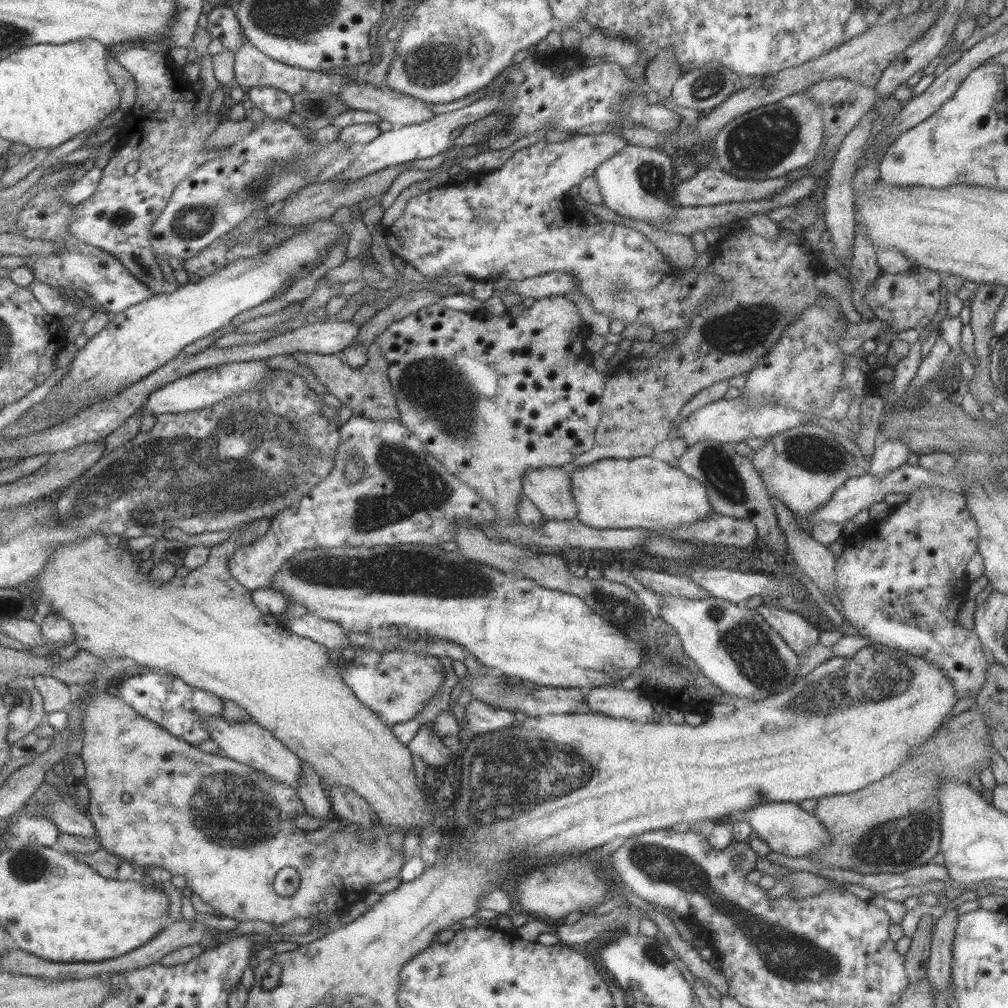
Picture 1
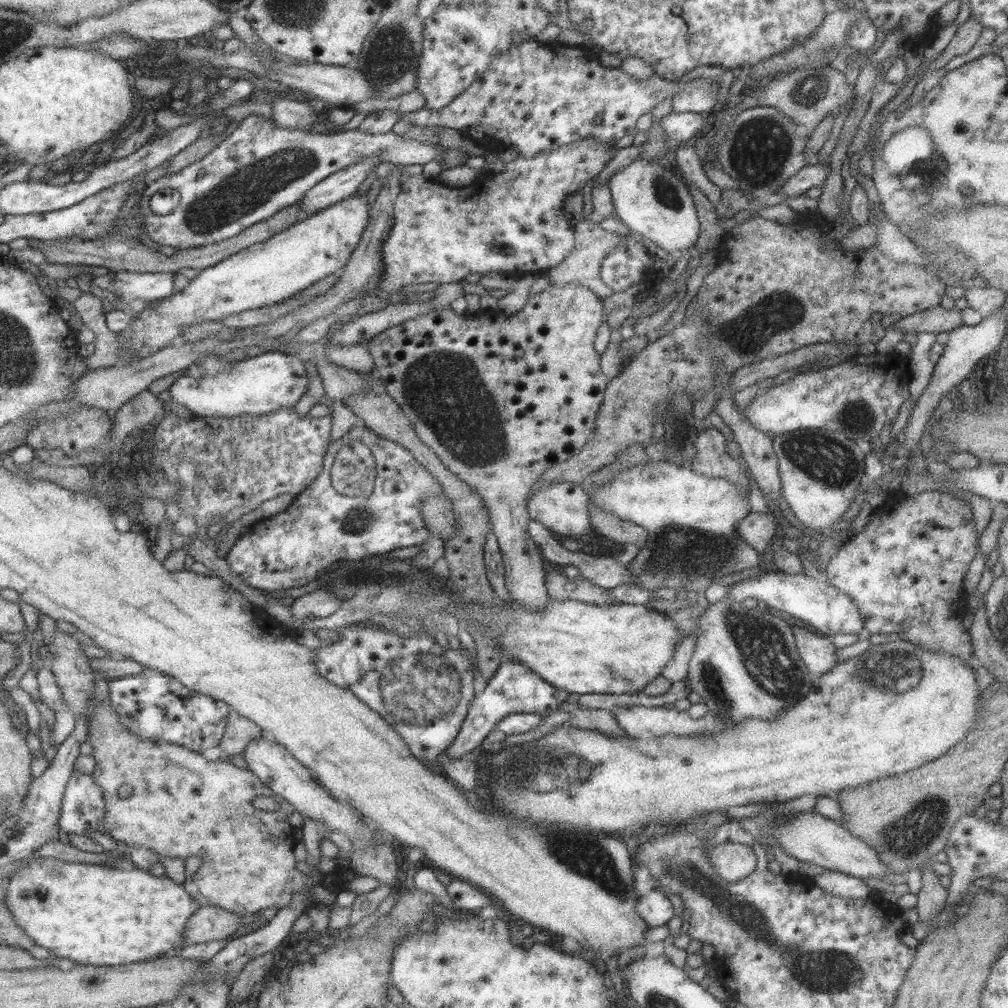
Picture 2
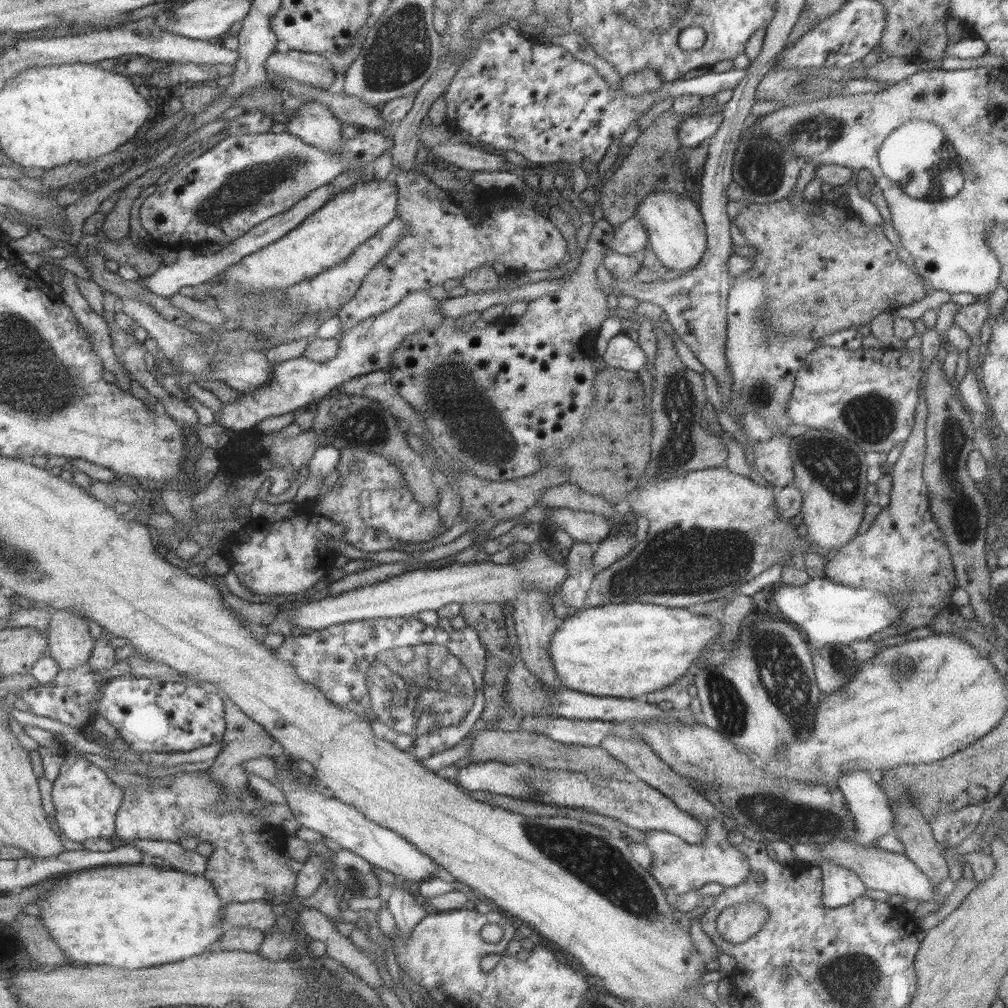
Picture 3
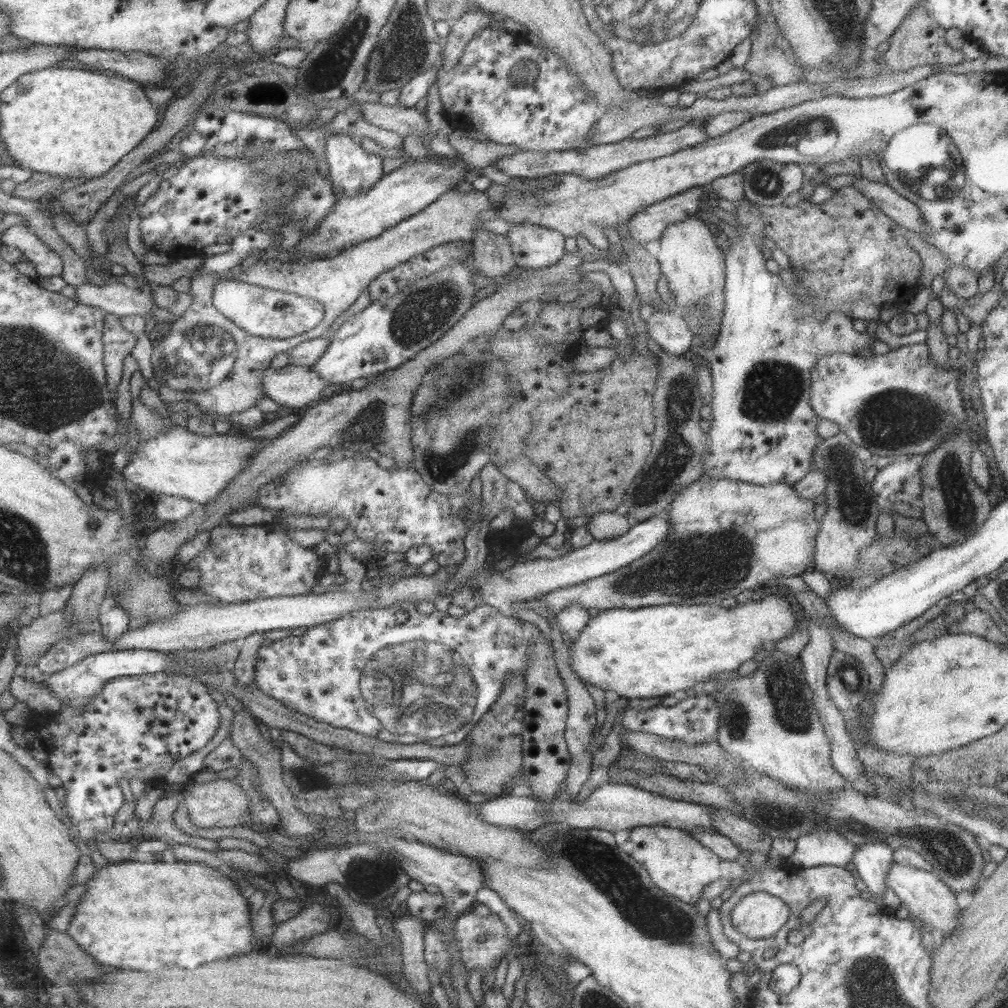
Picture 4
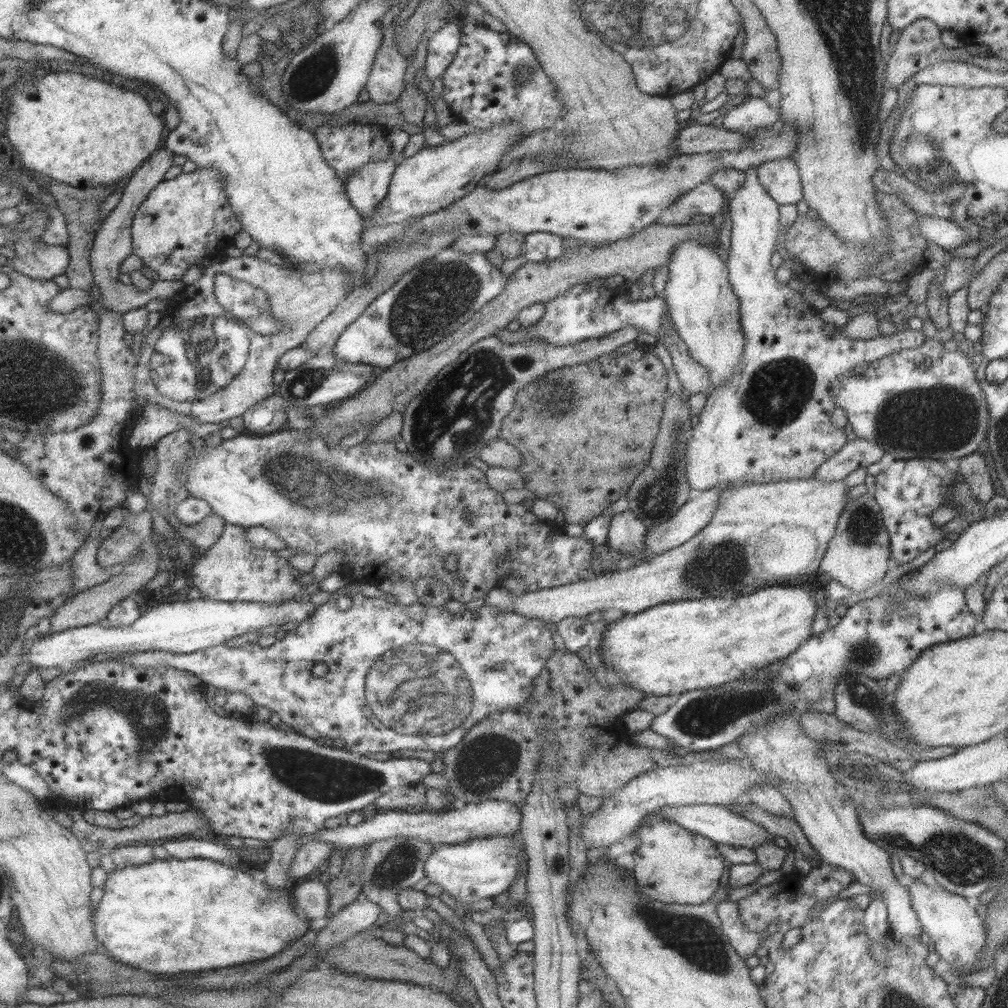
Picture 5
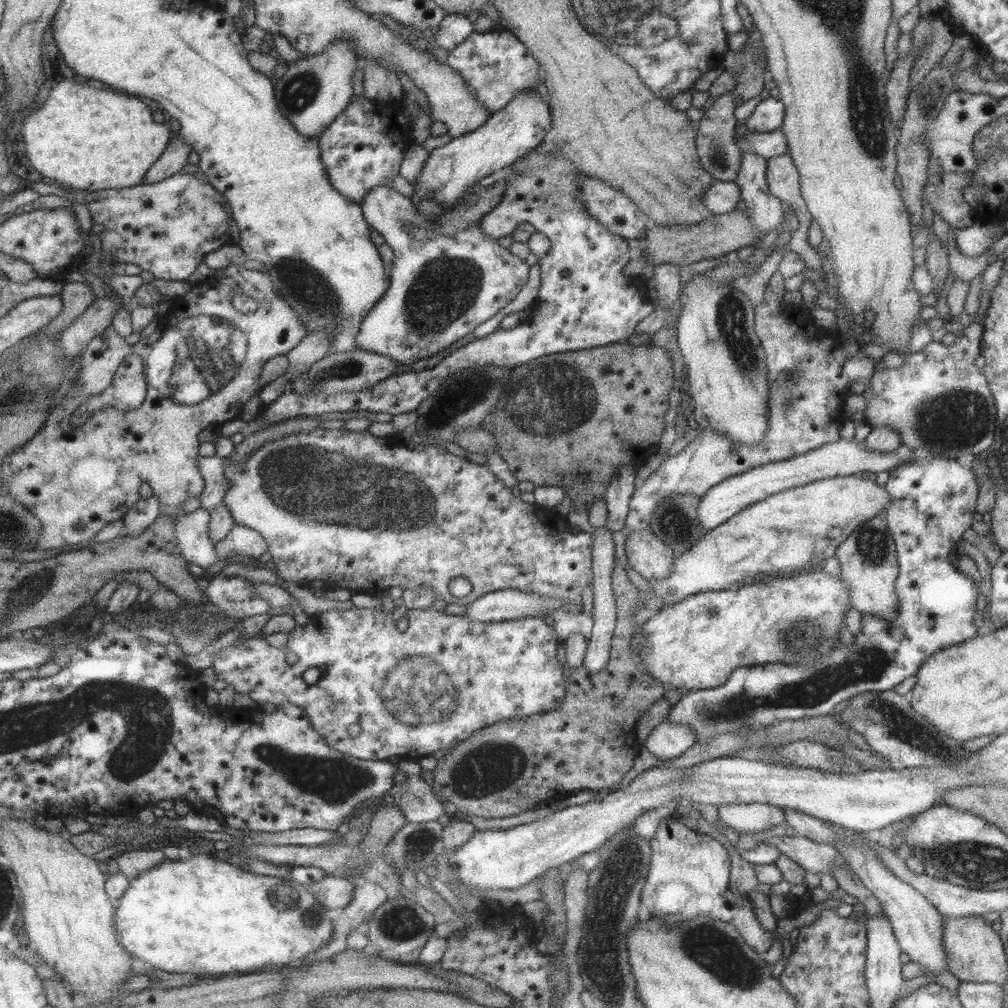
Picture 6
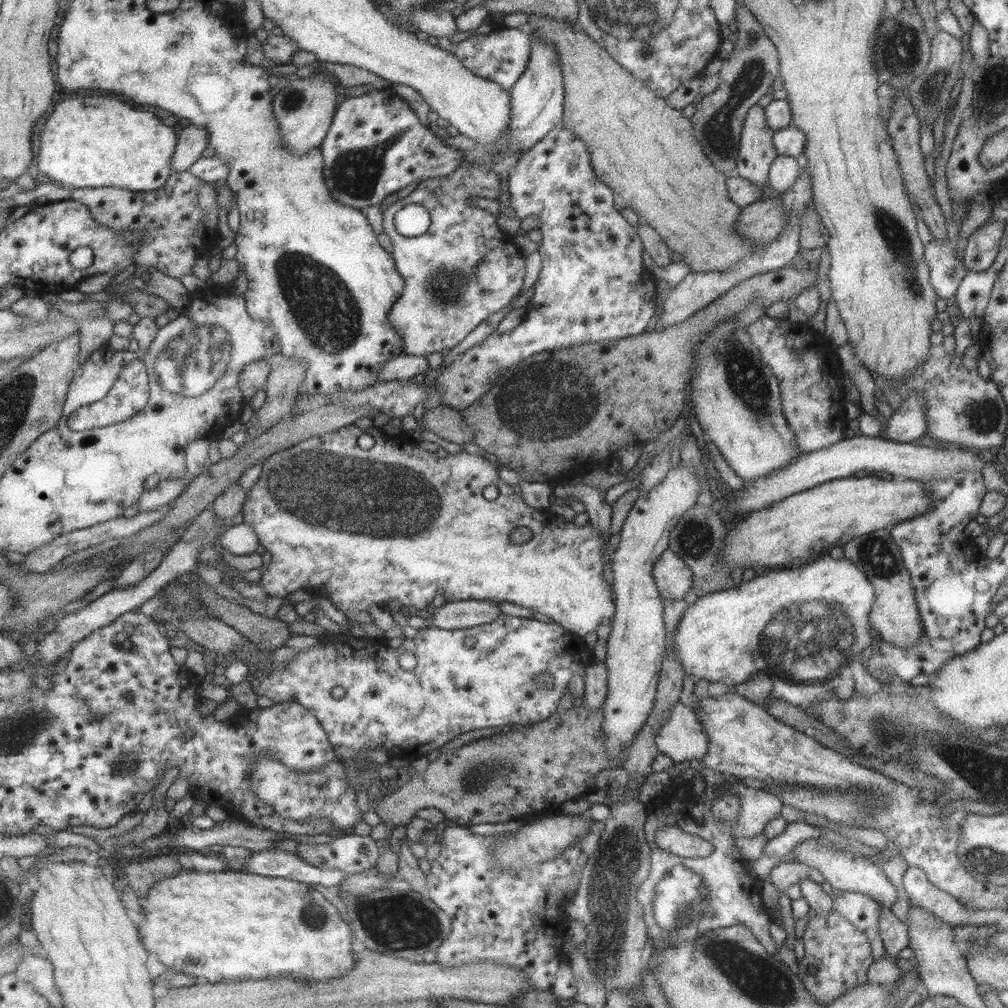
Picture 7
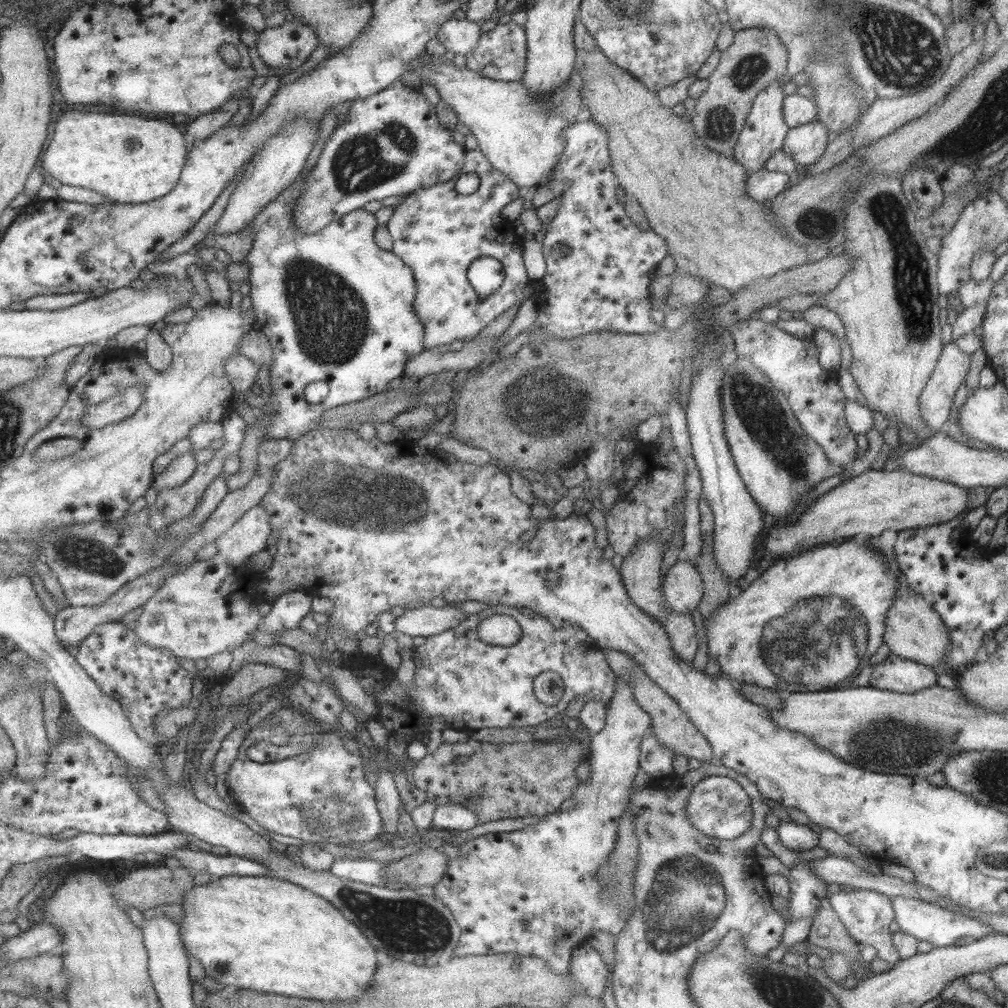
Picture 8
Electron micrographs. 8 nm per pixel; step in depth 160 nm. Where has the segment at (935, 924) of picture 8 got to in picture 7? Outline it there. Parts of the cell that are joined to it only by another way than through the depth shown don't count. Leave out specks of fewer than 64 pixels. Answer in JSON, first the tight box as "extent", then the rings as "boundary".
{"extent":[791,838,897,908],"boundary":[[[813,838],[803,840],[791,852],[795,855],[795,862],[807,864],[807,867],[819,871],[821,877],[831,885],[833,890],[836,889],[840,892],[859,892],[867,895],[871,900],[875,900],[879,904],[887,905],[889,908],[895,902],[897,896],[896,889],[887,880],[882,868],[870,860],[861,857],[852,857],[849,853],[841,854],[835,852],[835,850],[824,846],[817,839],[813,840]]]}

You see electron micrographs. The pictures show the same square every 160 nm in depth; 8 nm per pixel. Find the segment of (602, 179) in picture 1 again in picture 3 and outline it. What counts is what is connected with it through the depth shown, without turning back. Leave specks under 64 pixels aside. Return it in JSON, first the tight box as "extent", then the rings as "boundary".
{"extent":[634,189,706,273],"boundary":[[[653,189],[637,203],[634,217],[644,226],[648,246],[668,270],[686,273],[699,262],[706,247],[706,230],[698,206],[688,193]]]}

